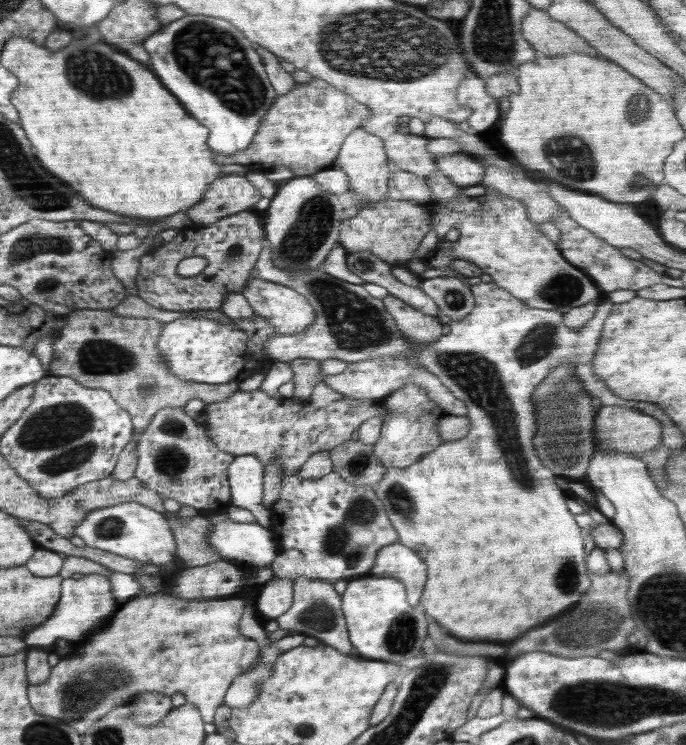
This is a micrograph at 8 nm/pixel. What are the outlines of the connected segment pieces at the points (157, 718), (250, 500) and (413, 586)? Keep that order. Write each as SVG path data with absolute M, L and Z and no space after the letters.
M143 692L129 701L128 705L132 709L131 717L143 725L155 725L160 722L172 709L171 697L161 692Z
M254 455L235 456L227 468L232 505L252 512L258 524L270 526L270 511L262 507L264 500L263 464Z
M390 544L382 548L376 556L372 568L374 576L391 576L404 584L408 604L419 607L420 596L426 582L424 560L402 544Z

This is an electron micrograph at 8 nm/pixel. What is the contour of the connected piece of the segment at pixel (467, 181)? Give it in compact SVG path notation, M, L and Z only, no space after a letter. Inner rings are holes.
M464 153L438 156L436 158L438 171L442 172L458 186L479 185L485 175L485 166L470 155Z

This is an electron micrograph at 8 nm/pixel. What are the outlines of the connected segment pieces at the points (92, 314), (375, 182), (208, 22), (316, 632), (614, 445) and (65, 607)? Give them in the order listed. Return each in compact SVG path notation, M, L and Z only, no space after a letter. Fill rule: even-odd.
M127 295L120 304L117 304L111 310L80 309L79 311L71 312L65 316L65 325L58 332L57 338L53 343L53 357L49 365L50 374L72 377L78 384L84 385L86 388L106 390L120 406L130 413L134 435L132 435L130 442L121 450L117 465L111 472L111 475L116 480L130 480L130 478L135 476L139 459L135 436L141 433L148 426L148 423L151 423L150 419L154 416L155 412L164 407L183 407L188 400L194 400L194 398L203 400L208 404L220 402L221 400L226 400L239 390L239 383L236 382L226 384L197 383L177 379L177 376L171 373L165 358L161 355L160 349L157 349L157 342L162 334L163 326L180 318L182 314L184 314L184 311L172 312L172 310L160 310L160 308L150 306L148 302L144 302L138 296Z
M357 128L344 139L333 166L340 167L350 181L349 192L361 196L363 206L355 216L341 221L339 243L350 253L370 251L390 266L413 266L416 249L432 224L432 214L426 204L408 200L392 200L387 197L391 164L386 158L382 139Z
M187 14L152 34L143 48L150 54L152 73L182 103L185 110L209 130L207 148L213 154L232 156L252 146L252 139L277 93L267 78L263 62L240 30L220 18Z
M304 576L293 580L293 603L290 608L275 621L279 628L287 630L288 635L302 634L318 638L320 643L332 646L342 654L356 657L357 650L349 641L345 616L341 609L341 594L335 591L330 581L307 579Z
M616 405L601 406L595 415L593 435L595 436L597 448L604 447L605 449L617 450L629 455L641 456L660 448L662 426L660 426L660 421L653 416L634 409Z
M101 574L84 575L80 579L72 577L61 582L61 595L56 603L54 612L46 618L44 624L36 625L36 628L23 639L28 648L36 648L51 652L57 640L66 640L68 643L80 642L96 630L102 630L110 624L113 614L121 604L113 595L111 582Z

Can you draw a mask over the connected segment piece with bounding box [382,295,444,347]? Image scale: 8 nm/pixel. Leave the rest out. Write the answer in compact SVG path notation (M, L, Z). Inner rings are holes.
M388 295L382 300L386 310L396 321L401 335L415 347L435 343L444 334L443 323L438 318L424 314L398 297Z

